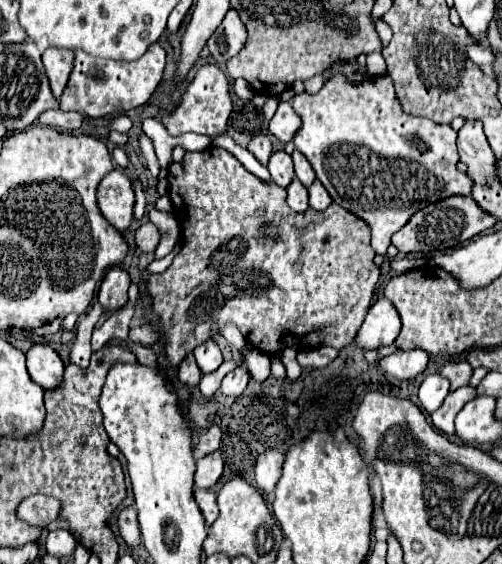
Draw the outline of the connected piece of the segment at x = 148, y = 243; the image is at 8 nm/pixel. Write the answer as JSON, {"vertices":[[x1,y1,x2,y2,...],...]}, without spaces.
{"vertices":[[151,222,141,224,141,226,137,228,137,232,135,232,135,244,137,244,139,250,143,250,143,252,153,252,153,250,157,248,159,238,161,238,161,234,159,234,157,226,151,224]]}

